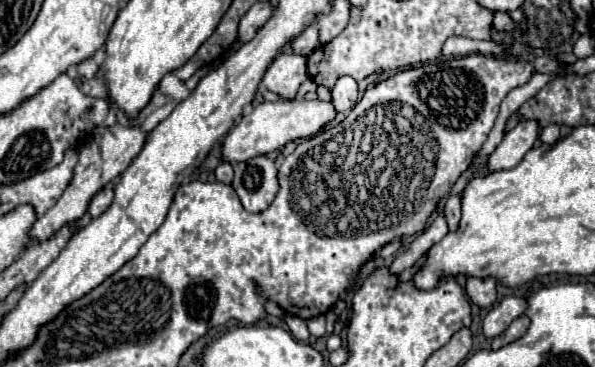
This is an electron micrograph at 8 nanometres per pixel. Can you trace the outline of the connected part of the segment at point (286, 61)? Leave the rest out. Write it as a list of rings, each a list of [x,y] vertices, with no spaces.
[[[281,52],[267,68],[263,76],[263,86],[281,98],[295,98],[299,86],[307,80],[307,68],[305,68],[305,56],[297,54],[285,54]]]

